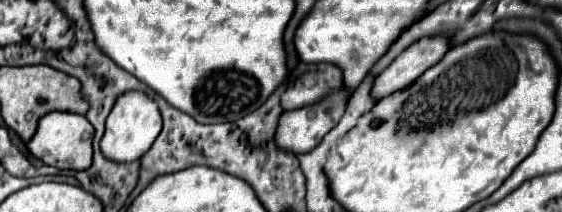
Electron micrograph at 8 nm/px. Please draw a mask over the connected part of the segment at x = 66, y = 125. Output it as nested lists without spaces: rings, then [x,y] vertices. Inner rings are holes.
[[[49,113],[39,121],[39,129],[35,137],[27,143],[29,151],[41,159],[41,161],[51,161],[45,165],[53,165],[59,169],[89,169],[93,163],[93,125],[83,117],[75,113]],[[69,161],[69,163],[67,163]]]

